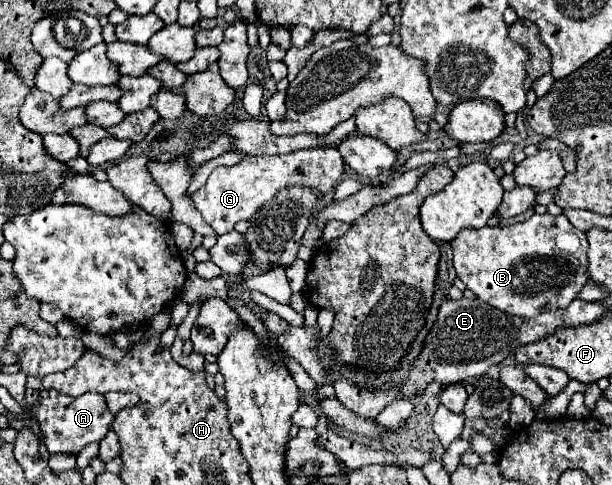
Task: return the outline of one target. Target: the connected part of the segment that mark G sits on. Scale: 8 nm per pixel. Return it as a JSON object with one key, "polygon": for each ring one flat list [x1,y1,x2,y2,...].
{"polygon":[[302,149,286,155,244,157,234,167,216,167,206,185,192,195,194,207,218,235,234,229,238,221,250,221,256,211,272,201,282,189,302,185,316,191,318,197,330,193,344,171,344,159,338,149]]}

